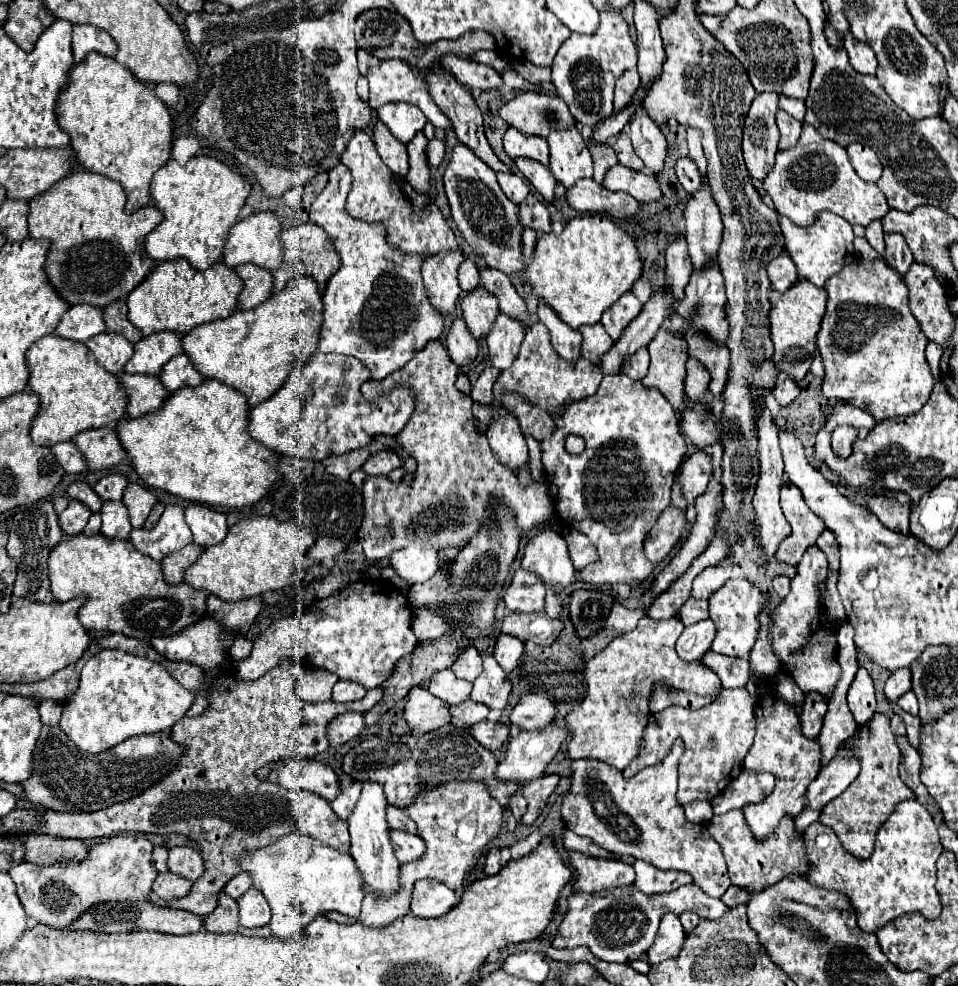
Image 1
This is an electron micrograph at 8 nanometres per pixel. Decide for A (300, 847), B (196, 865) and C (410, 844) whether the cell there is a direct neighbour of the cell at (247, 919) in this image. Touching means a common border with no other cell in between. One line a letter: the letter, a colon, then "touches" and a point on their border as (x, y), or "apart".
A: touches (267, 901)
B: apart
C: apart

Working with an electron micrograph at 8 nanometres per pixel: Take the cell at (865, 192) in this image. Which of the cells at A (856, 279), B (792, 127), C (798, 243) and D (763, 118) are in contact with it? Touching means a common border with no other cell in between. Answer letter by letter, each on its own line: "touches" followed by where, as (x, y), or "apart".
A: apart
B: touches (796, 141)
C: touches (815, 218)
D: touches (773, 165)

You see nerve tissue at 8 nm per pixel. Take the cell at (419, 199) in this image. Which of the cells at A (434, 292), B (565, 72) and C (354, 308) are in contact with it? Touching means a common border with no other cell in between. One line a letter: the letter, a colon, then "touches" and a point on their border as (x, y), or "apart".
A: touches (441, 252)
B: apart
C: touches (373, 222)

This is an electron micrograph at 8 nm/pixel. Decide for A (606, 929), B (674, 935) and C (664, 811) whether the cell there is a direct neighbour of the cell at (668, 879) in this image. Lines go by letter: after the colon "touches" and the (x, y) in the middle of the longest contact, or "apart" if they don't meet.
A: touches (659, 893)
B: apart
C: touches (666, 869)

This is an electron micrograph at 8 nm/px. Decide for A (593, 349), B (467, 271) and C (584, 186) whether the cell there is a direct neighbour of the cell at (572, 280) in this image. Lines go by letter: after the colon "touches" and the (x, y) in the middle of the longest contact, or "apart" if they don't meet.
A: touches (588, 324)
B: apart
C: touches (601, 213)

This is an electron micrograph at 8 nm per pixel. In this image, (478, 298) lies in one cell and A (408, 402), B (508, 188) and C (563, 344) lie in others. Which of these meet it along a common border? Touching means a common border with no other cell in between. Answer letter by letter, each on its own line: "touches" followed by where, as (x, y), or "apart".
A: apart
B: apart
C: apart

